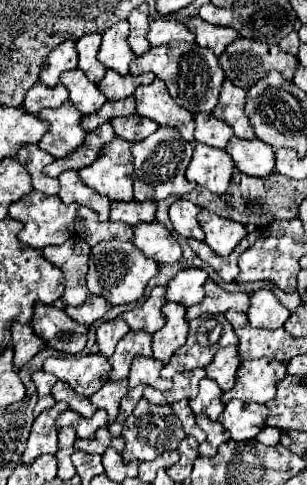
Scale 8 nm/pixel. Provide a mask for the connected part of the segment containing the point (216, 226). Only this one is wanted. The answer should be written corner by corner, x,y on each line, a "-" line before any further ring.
201,210
197,220
205,232
207,246
217,256
229,256
233,252
233,248
247,236
247,230
243,224
229,220
229,218
221,218
217,214
211,214
209,210

